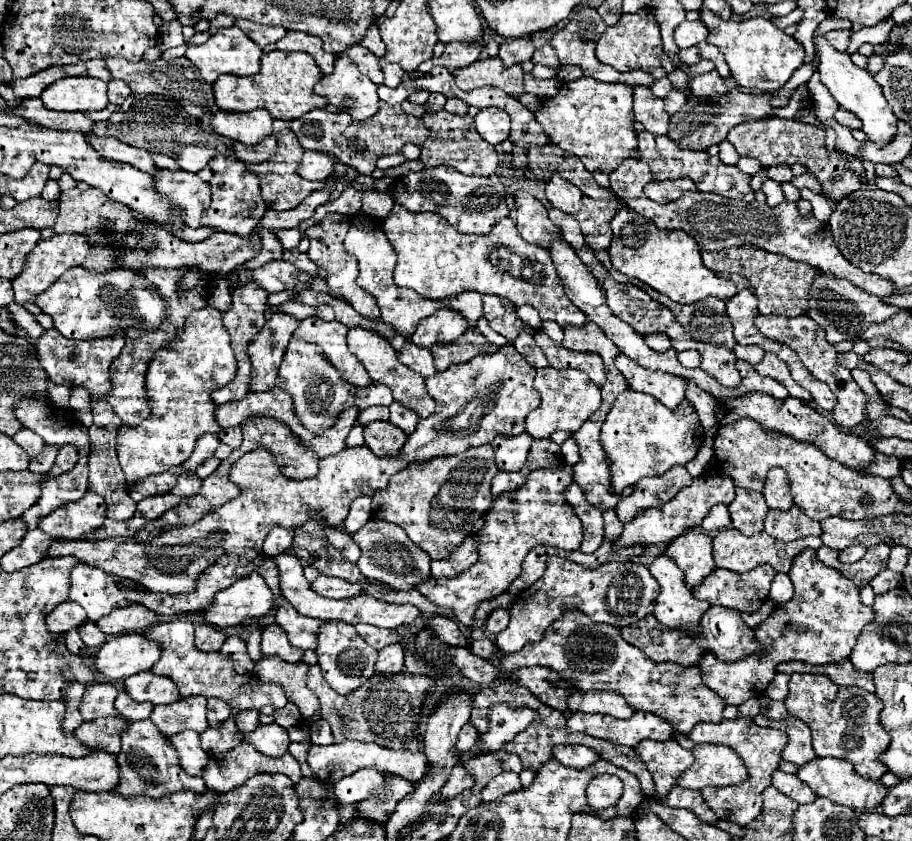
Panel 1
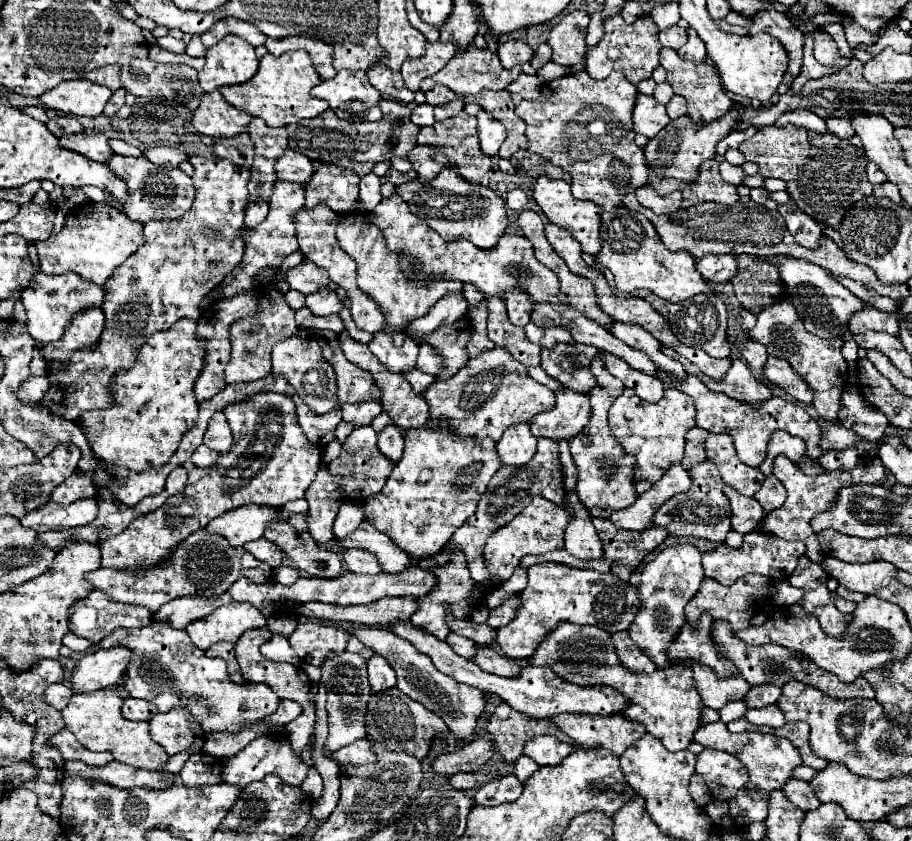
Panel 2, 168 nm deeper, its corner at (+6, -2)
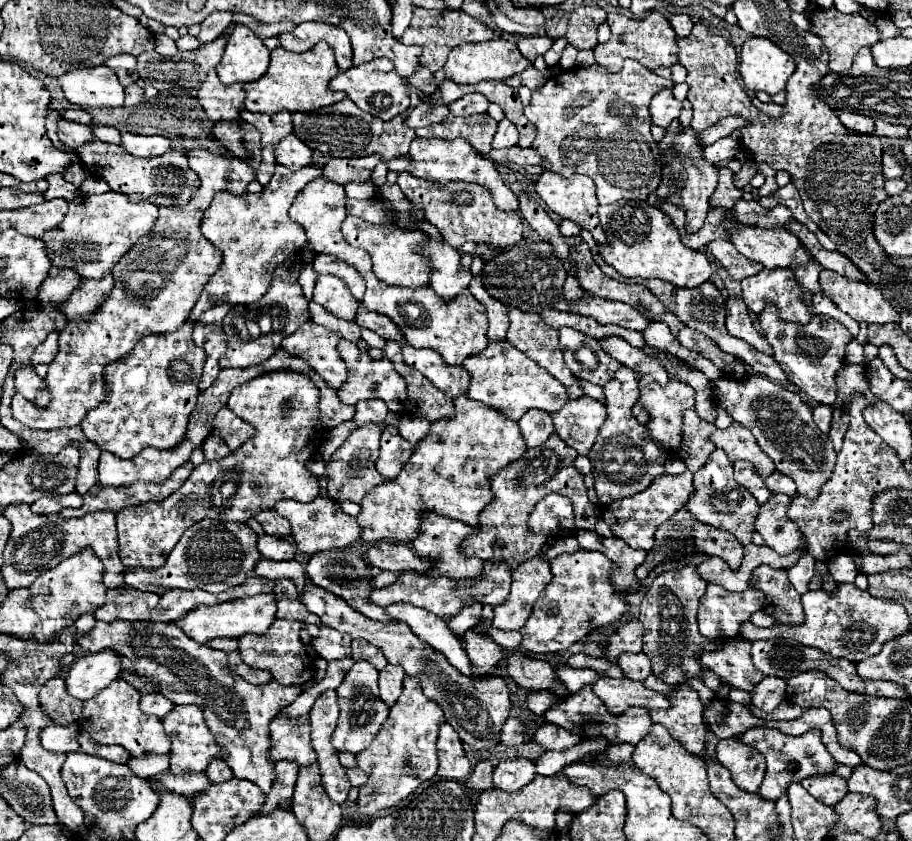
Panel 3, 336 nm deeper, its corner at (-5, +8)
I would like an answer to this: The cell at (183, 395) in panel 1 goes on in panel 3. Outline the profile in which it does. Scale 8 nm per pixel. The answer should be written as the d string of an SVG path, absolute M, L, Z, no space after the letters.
M186 321L176 333L160 333L156 337L144 337L128 357L108 365L104 369L104 383L106 383L106 399L96 407L90 409L82 421L84 435L100 445L102 451L110 451L122 459L132 459L146 447L154 449L174 449L178 443L184 441L188 419L192 409L196 407L200 389L200 377L204 367L204 349L200 349L192 341L192 321Z

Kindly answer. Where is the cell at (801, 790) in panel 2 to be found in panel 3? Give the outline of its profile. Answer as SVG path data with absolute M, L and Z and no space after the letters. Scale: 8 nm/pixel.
M816 775L816 777L808 777L802 781L802 787L816 797L818 801L826 803L826 805L836 805L846 793L846 779L838 777L838 775Z

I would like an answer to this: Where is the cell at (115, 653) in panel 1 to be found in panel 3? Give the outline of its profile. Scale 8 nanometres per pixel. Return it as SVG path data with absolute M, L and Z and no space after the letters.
M114 649L90 653L72 663L66 685L68 693L76 699L90 699L104 687L108 687L122 673L120 655Z

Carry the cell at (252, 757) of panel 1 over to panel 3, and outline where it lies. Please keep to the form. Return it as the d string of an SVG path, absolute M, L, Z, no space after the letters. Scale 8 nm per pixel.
M276 717L270 723L270 761L296 761L300 767L312 765L316 753L310 745L310 721L308 717Z

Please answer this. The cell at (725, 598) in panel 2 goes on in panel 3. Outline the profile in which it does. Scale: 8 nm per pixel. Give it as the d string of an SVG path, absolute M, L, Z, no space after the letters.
M708 585L698 607L700 633L708 639L736 637L740 625L764 607L764 599L764 593L752 585L744 593L728 593L720 585Z

